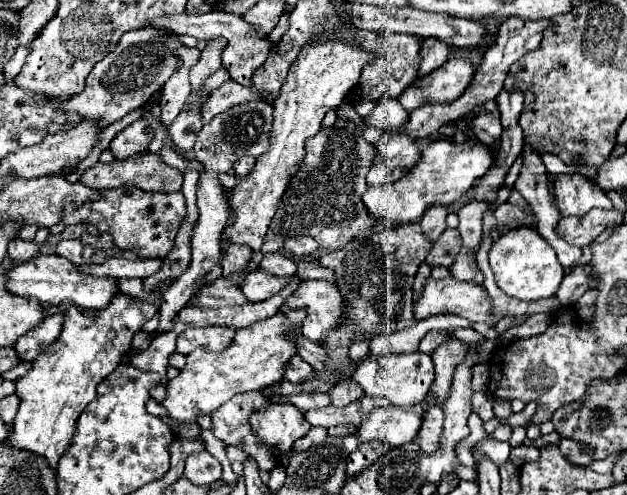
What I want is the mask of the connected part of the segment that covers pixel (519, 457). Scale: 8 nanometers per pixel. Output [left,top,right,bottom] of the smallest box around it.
[510,446,539,467]

